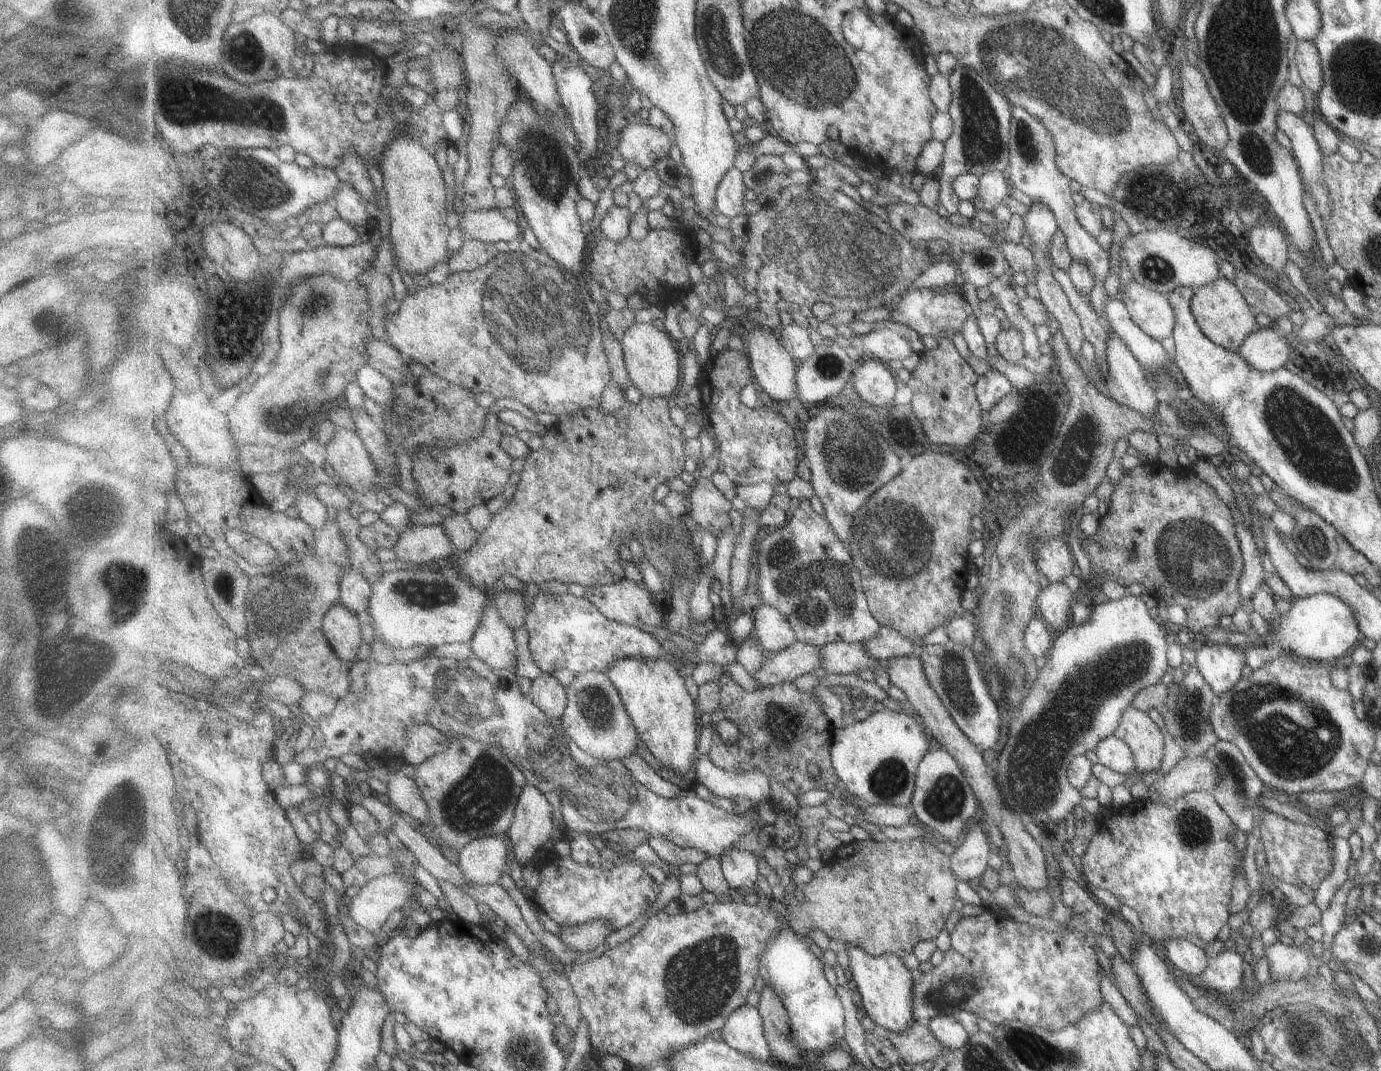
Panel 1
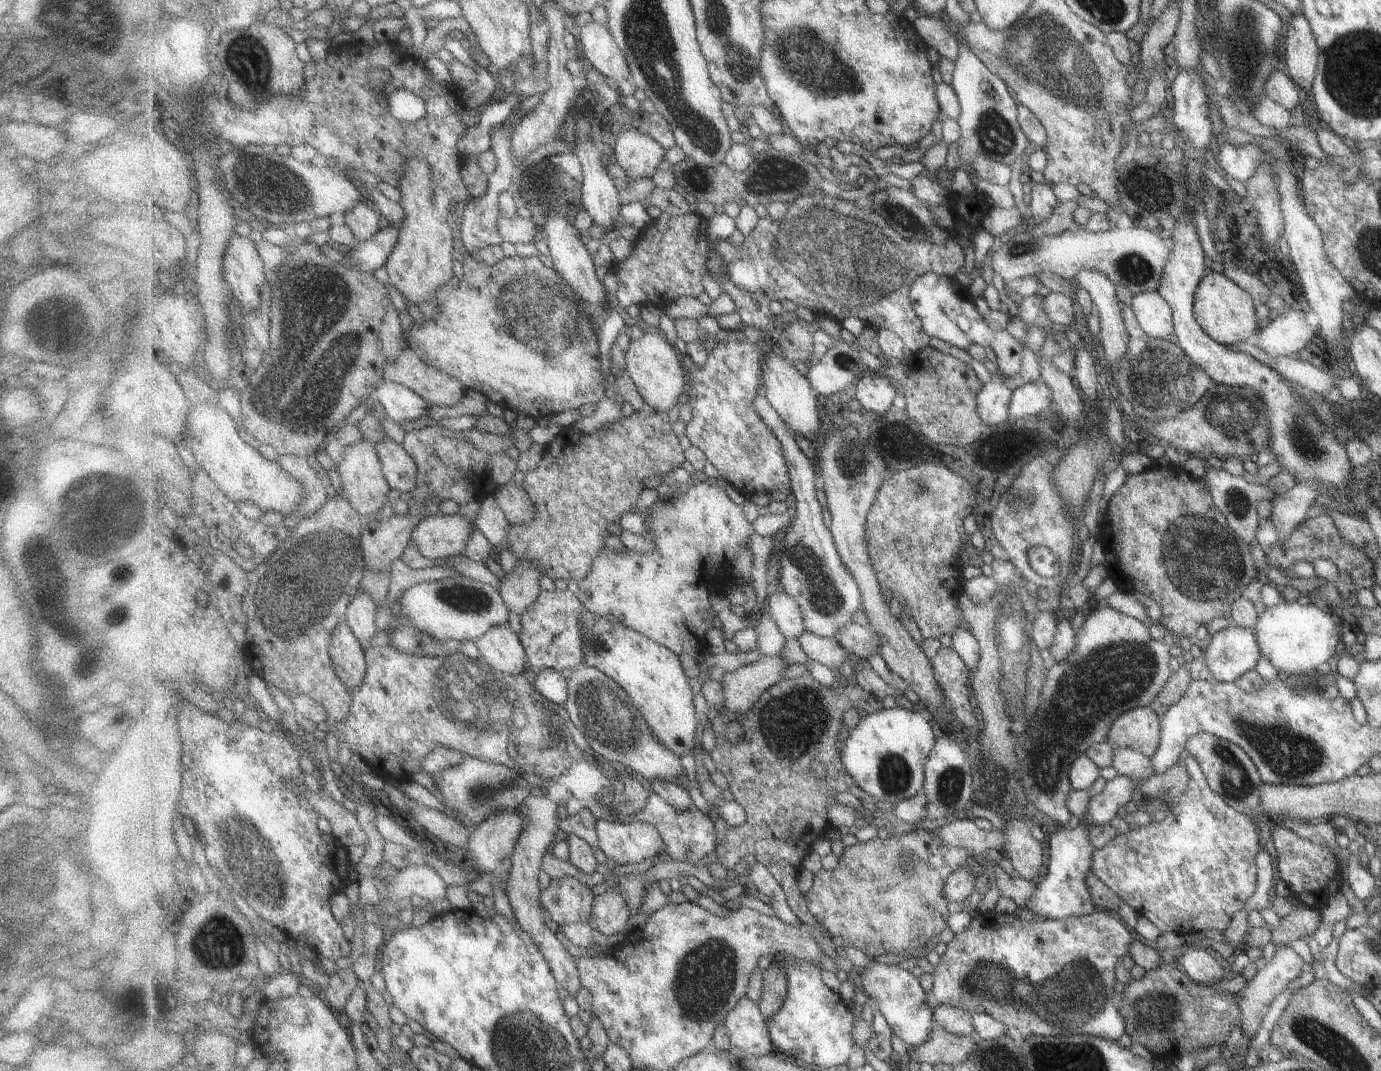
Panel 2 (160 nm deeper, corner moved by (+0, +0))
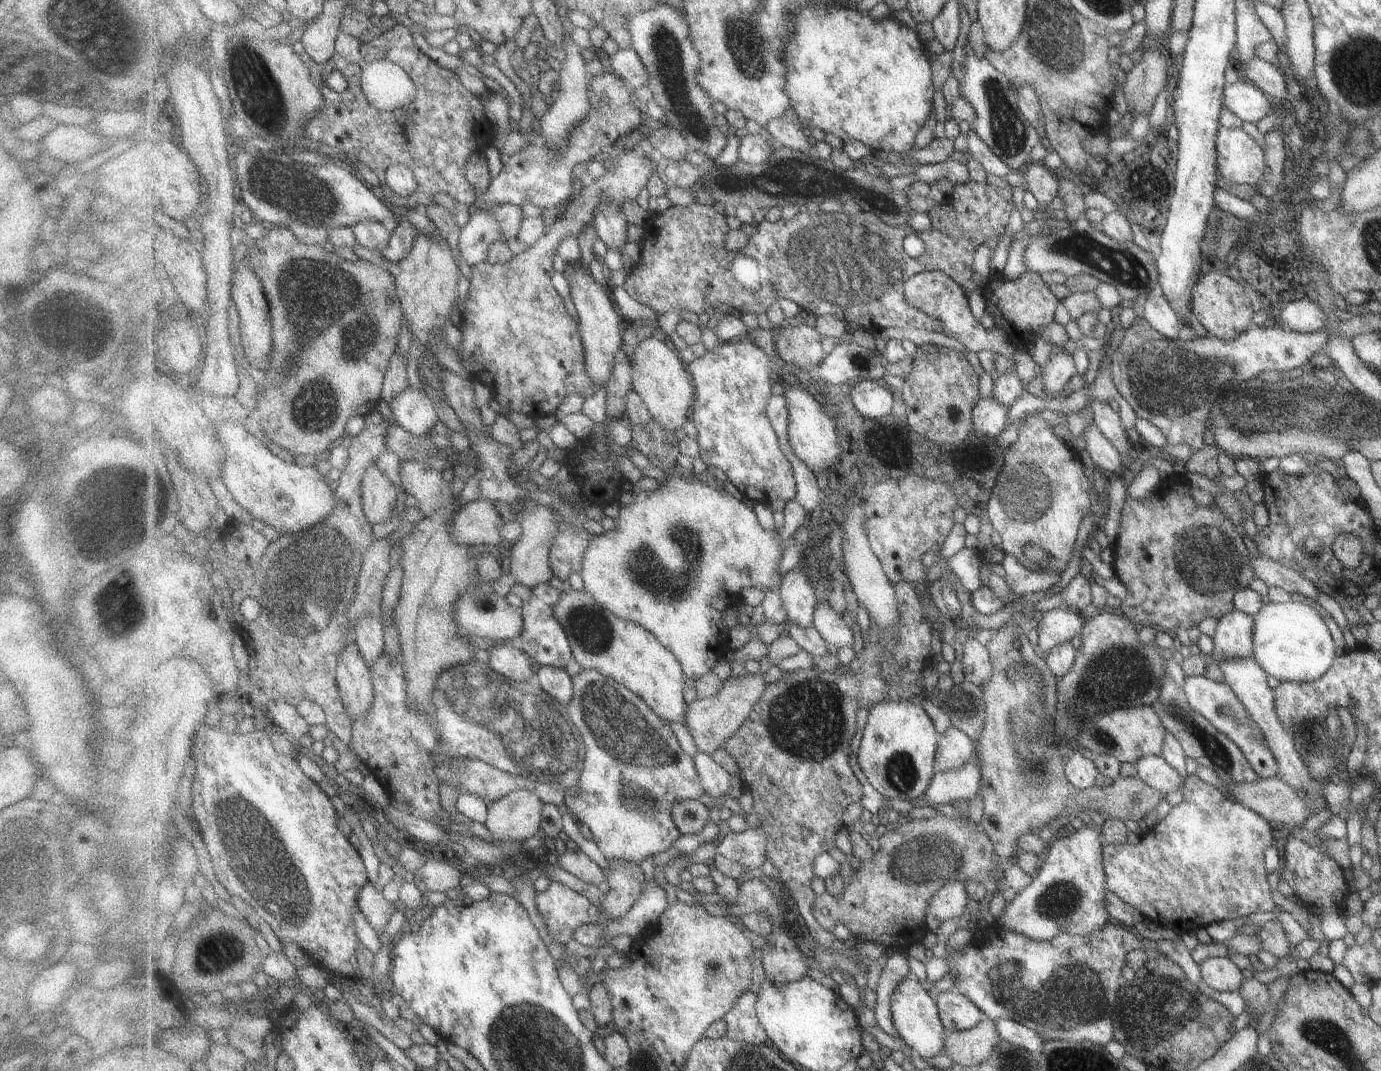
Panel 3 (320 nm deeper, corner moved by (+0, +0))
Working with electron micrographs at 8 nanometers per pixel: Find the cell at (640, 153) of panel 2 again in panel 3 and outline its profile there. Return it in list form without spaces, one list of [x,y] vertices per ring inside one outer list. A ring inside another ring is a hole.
[[[637,147],[625,150],[617,159],[617,166],[609,167],[606,174],[595,180],[591,186],[585,187],[578,196],[567,203],[565,210],[535,245],[531,245],[504,264],[489,264],[484,261],[470,269],[470,287],[463,304],[458,329],[461,332],[461,340],[457,347],[453,347],[453,352],[457,354],[461,368],[471,379],[484,384],[491,391],[492,398],[509,412],[522,413],[533,419],[545,417],[556,414],[569,394],[581,394],[587,400],[598,392],[595,380],[591,378],[591,374],[587,374],[586,347],[583,345],[579,322],[573,320],[567,312],[567,306],[557,292],[559,286],[553,286],[551,276],[554,273],[553,258],[558,254],[559,244],[567,236],[579,239],[583,230],[595,221],[599,202],[611,200],[622,207],[629,200],[635,201],[641,190],[646,188],[647,181],[658,166],[658,161],[653,162],[653,159],[647,158]]]

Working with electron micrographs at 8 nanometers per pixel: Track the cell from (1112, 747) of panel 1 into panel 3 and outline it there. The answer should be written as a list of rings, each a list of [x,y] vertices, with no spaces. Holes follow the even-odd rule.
[[[1159,755],[1139,758],[1132,764],[1136,770],[1135,777],[1164,796],[1169,792],[1174,792],[1182,785],[1181,776]]]

